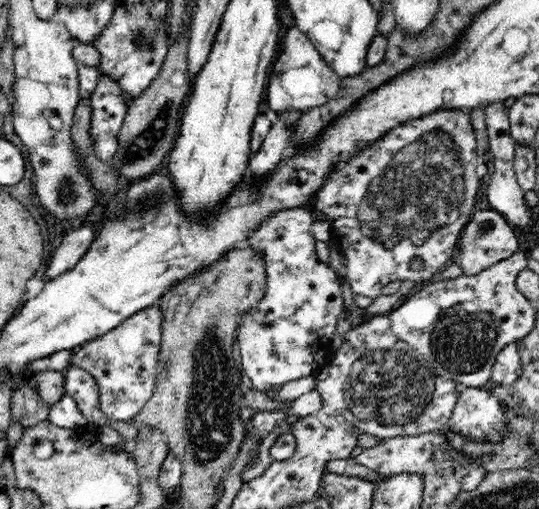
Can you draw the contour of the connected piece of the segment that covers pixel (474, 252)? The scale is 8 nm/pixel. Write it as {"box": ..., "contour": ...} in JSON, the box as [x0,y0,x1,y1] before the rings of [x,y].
{"box":[453,207,523,277],"contour":[[[484,207],[471,215],[470,221],[466,224],[463,234],[459,239],[459,247],[453,257],[453,263],[462,268],[464,277],[477,275],[480,271],[495,266],[514,255],[516,251],[523,248],[520,232],[510,227],[508,220],[500,212]]]}

